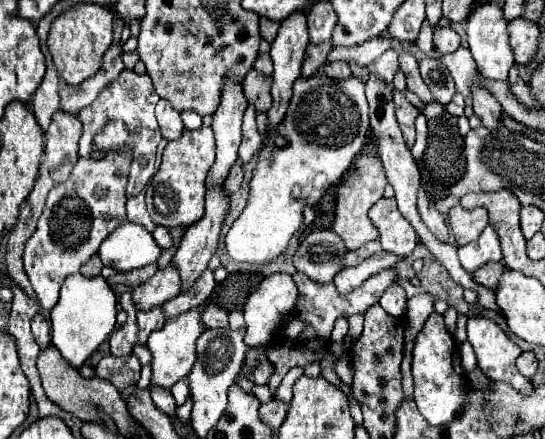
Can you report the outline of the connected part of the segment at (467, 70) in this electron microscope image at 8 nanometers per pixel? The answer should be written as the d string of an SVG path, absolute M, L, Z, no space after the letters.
M459 48L453 54L437 54L435 58L441 60L447 66L447 70L451 72L455 86L457 86L457 92L463 94L465 98L469 98L471 96L471 82L475 78L475 66L473 66L475 62L473 62L469 50Z

